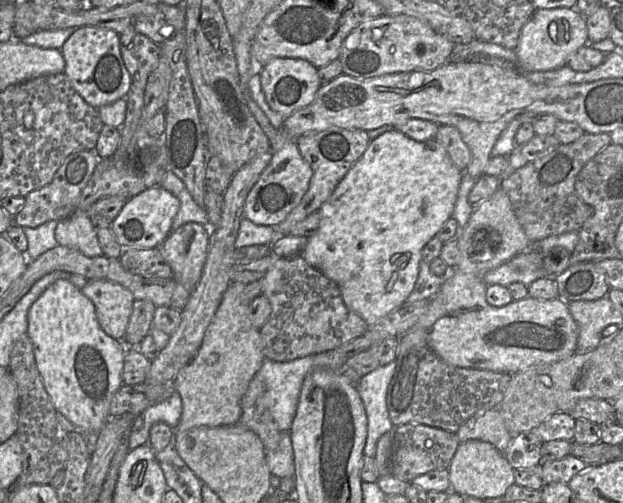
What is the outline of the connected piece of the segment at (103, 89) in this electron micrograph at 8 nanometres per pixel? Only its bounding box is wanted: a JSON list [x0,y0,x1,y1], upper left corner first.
[60,27,132,108]

